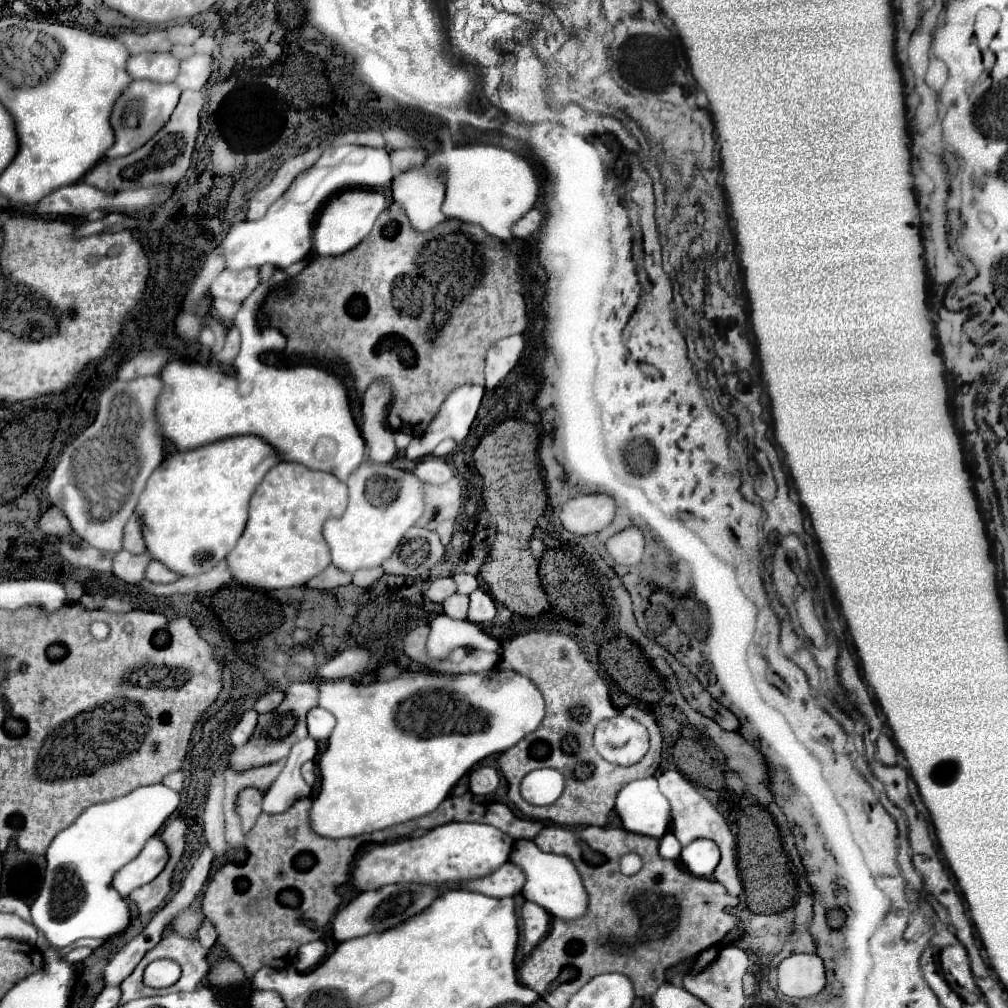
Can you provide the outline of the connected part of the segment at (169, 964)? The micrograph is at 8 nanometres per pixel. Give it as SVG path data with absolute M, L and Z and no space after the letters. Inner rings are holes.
M157 959L145 969L145 985L149 987L169 987L181 977L181 967L173 959Z

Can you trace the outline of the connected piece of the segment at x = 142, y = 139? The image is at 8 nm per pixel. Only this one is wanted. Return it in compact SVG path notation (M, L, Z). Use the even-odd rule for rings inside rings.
M133 81L129 89L117 99L111 125L115 129L115 145L107 151L107 157L123 157L131 151L143 147L171 117L175 105L179 103L181 89L175 83L155 83L155 81Z

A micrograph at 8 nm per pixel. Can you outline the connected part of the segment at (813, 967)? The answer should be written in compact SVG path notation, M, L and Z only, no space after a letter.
M791 955L777 971L779 991L787 997L813 997L825 987L825 967L819 955Z

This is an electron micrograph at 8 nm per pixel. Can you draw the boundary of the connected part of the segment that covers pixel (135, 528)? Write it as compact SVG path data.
M131 515L127 527L125 527L125 537L123 537L123 549L127 551L147 551L145 549L145 539L143 539L143 529L141 529L141 521L139 515Z

